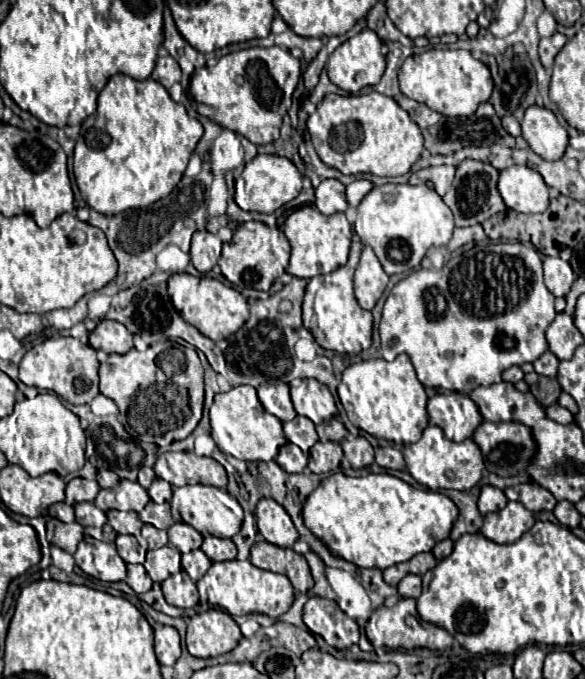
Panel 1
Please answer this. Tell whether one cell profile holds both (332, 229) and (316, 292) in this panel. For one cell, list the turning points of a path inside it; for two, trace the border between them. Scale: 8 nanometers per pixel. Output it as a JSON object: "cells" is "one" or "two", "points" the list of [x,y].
{"cells":"two","points":[[308,280],[317,275],[332,273],[347,263],[353,231]]}

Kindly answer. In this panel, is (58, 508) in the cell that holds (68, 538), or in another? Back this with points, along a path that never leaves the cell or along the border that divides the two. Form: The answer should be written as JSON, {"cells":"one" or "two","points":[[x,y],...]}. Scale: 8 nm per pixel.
{"cells":"two","points":[[52,518],[57,518],[59,519],[59,521],[68,524],[74,523],[75,521]]}

